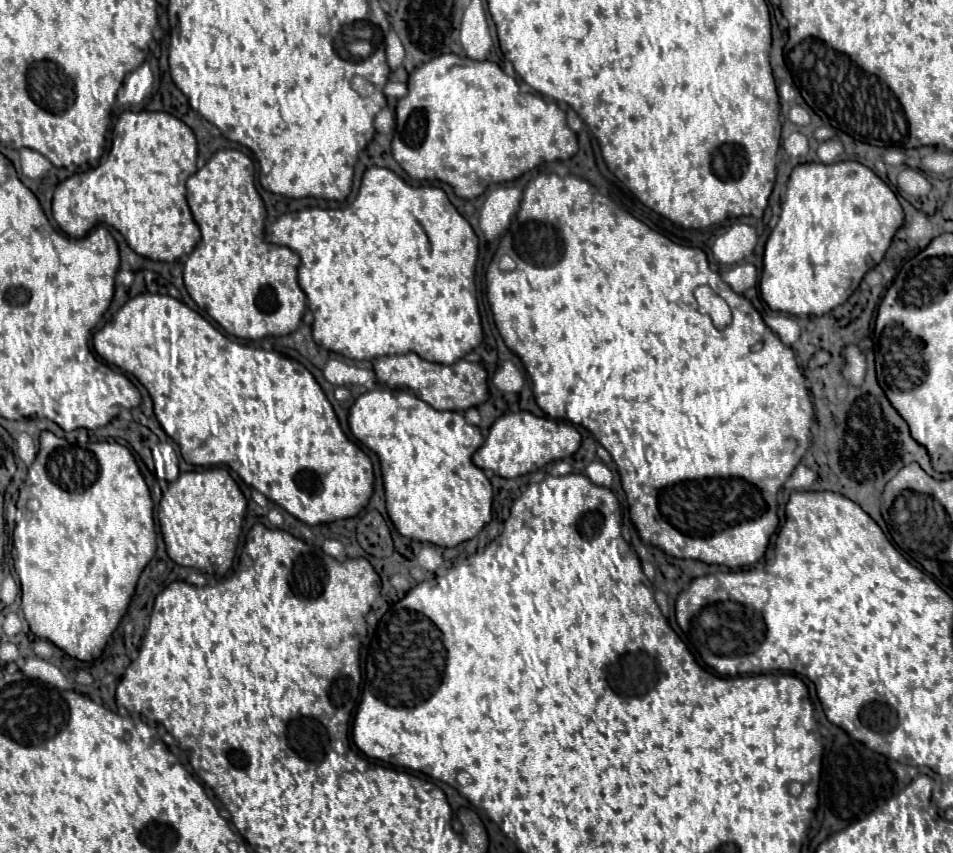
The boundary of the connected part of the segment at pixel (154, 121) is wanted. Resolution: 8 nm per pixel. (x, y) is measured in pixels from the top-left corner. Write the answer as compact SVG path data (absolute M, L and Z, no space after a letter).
M126 110L126 112L118 118L118 122L116 122L116 126L114 126L114 142L112 142L110 154L100 163L100 166L82 172L82 174L74 174L74 176L70 176L68 180L64 180L62 184L56 186L56 190L54 190L54 200L52 200L54 220L56 220L58 226L72 238L86 236L90 228L93 230L99 224L114 226L114 228L126 238L128 246L130 246L136 254L140 254L140 256L144 256L144 258L150 258L150 260L172 262L172 260L176 260L176 258L180 258L180 256L186 256L186 254L190 254L190 252L194 250L194 246L196 246L198 240L200 240L200 228L198 228L198 224L194 222L192 212L190 212L188 202L186 202L186 180L188 180L188 176L192 176L192 174L196 172L196 158L198 158L196 136L194 136L194 132L192 132L182 120L178 120L178 118L174 118L172 114L166 114L166 112L132 112L132 110Z

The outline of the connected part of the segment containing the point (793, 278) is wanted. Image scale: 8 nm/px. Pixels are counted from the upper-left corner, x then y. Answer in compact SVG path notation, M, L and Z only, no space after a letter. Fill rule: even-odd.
M856 160L796 166L780 220L764 250L760 278L764 302L790 316L822 316L834 310L852 296L864 274L882 262L902 224L904 212L894 190L868 166Z

